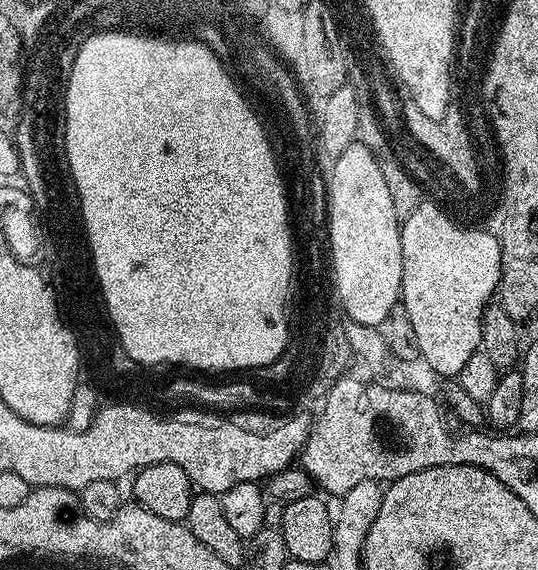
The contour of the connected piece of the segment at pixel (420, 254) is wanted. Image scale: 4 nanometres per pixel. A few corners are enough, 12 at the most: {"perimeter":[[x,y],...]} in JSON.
{"perimeter":[[401,223],[400,302],[421,359],[460,376],[501,285],[497,249]]}

